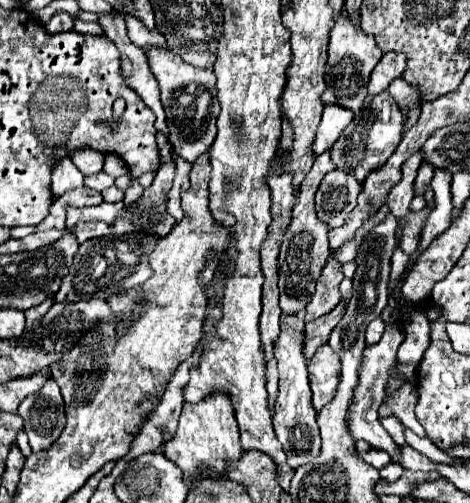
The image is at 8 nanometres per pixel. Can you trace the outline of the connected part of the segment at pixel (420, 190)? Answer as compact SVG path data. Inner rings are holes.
M422 163L419 167L417 177L414 182L414 196L423 196L427 186L430 185L433 177L433 166L429 163Z

